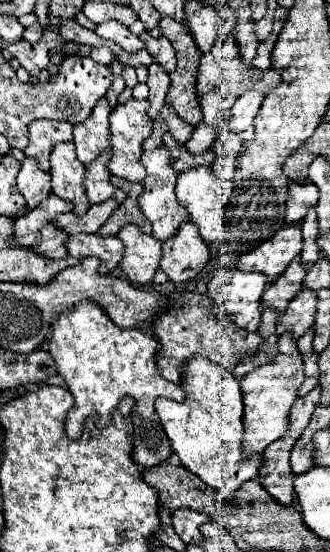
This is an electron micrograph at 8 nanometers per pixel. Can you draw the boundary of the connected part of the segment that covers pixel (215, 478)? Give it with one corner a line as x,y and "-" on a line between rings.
192,357
184,367
182,389
186,391
182,403
164,397
154,403
170,445
186,469
198,475
206,485
214,487
224,499
234,499
240,485
256,479
258,469
264,465
262,453
252,457
242,455
244,405
239,380
204,357

